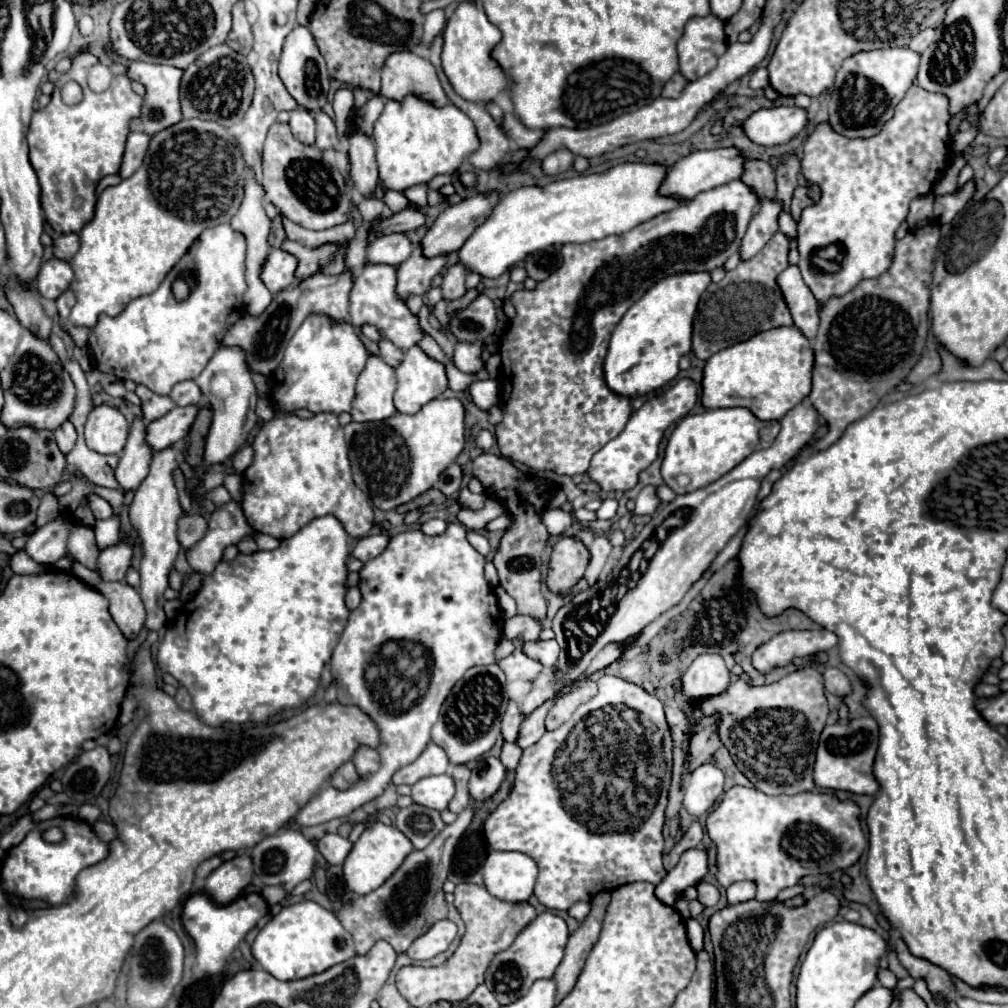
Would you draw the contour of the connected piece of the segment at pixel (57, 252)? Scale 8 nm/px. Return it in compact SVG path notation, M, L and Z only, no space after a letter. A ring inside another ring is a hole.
M68 233L68 235L60 235L54 241L54 257L62 259L62 261L70 261L80 249L80 239L76 233Z

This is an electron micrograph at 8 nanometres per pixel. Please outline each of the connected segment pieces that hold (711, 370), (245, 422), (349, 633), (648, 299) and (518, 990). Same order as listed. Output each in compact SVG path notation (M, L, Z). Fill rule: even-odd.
M774 327L744 343L714 353L702 375L702 405L706 409L746 407L760 421L782 419L810 393L814 355L810 341L796 327Z
M220 347L220 351L216 351L216 355L212 355L212 359L208 361L206 369L196 377L196 383L214 411L204 451L204 465L206 469L210 469L232 459L232 455L246 445L248 433L258 421L258 417L254 415L258 395L252 383L252 373L244 363L244 353L238 347Z
M458 523L448 525L442 535L428 537L422 531L404 531L390 537L388 547L376 557L364 563L360 569L360 593L362 603L350 611L342 637L332 653L332 675L338 685L338 701L344 705L358 705L382 729L380 759L382 767L368 779L358 779L356 787L348 791L336 791L326 785L298 815L292 819L298 827L320 825L336 817L346 817L360 805L378 797L390 777L404 765L412 763L430 741L430 731L438 719L440 707L452 687L462 675L476 665L490 665L496 661L494 649L502 635L502 615L492 585L484 579L484 557L468 543L464 527Z
M710 273L672 275L650 287L616 325L604 359L606 385L624 397L642 397L676 379L678 361L692 349L692 321L700 295L710 285Z
M550 911L540 913L516 937L512 947L508 947L506 951L502 951L500 955L496 955L492 959L492 963L486 971L486 985L496 995L498 1003L500 1005L510 1005L510 1003L518 1001L520 997L524 997L536 979L552 977L556 967L562 961L566 941L568 941L568 927L566 927L564 919L560 919L558 915L554 915Z

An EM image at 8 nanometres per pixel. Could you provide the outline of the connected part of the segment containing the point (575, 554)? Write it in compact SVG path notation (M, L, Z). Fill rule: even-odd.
M560 537L550 555L548 587L558 595L566 593L584 575L588 561L590 553L582 545L582 541L572 537Z

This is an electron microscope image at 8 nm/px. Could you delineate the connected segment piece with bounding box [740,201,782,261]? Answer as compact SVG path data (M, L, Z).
M764 201L760 209L754 213L748 231L742 239L740 245L740 259L748 261L752 259L768 241L770 237L778 231L778 213L782 211L782 205L778 201Z

